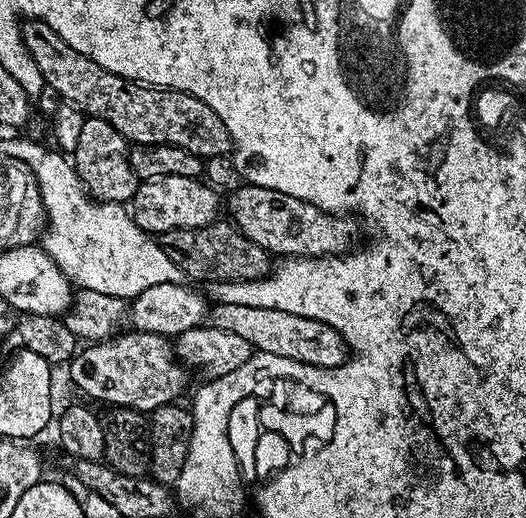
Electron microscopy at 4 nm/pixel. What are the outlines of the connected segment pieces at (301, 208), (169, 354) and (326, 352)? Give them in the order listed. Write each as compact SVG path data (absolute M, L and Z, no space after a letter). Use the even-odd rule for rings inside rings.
M241 183L241 188L232 192L232 197L226 200L226 208L232 211L231 223L237 230L254 246L262 246L276 258L340 258L352 248L352 243L360 236L360 228L355 224L357 221L348 214L333 214L323 212L318 206L314 206L305 200L294 198L290 194L282 194L282 190L270 190L257 184Z
M135 330L120 335L89 343L72 357L66 371L77 390L85 392L89 401L101 400L107 406L132 408L145 414L179 401L188 384L189 373L178 359L173 341L166 336Z
M216 302L210 308L210 324L218 330L238 334L238 338L246 338L257 353L282 355L295 362L309 363L314 370L339 370L350 356L348 343L342 334L338 334L338 330L334 330L334 326L326 326L326 322L318 322L314 318L290 314L286 310Z

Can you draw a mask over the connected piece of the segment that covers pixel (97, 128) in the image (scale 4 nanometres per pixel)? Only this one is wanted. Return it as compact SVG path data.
M89 116L82 122L78 146L74 153L76 172L84 183L84 190L102 204L127 205L134 198L136 187L142 183L130 166L128 150L130 142L110 122Z

